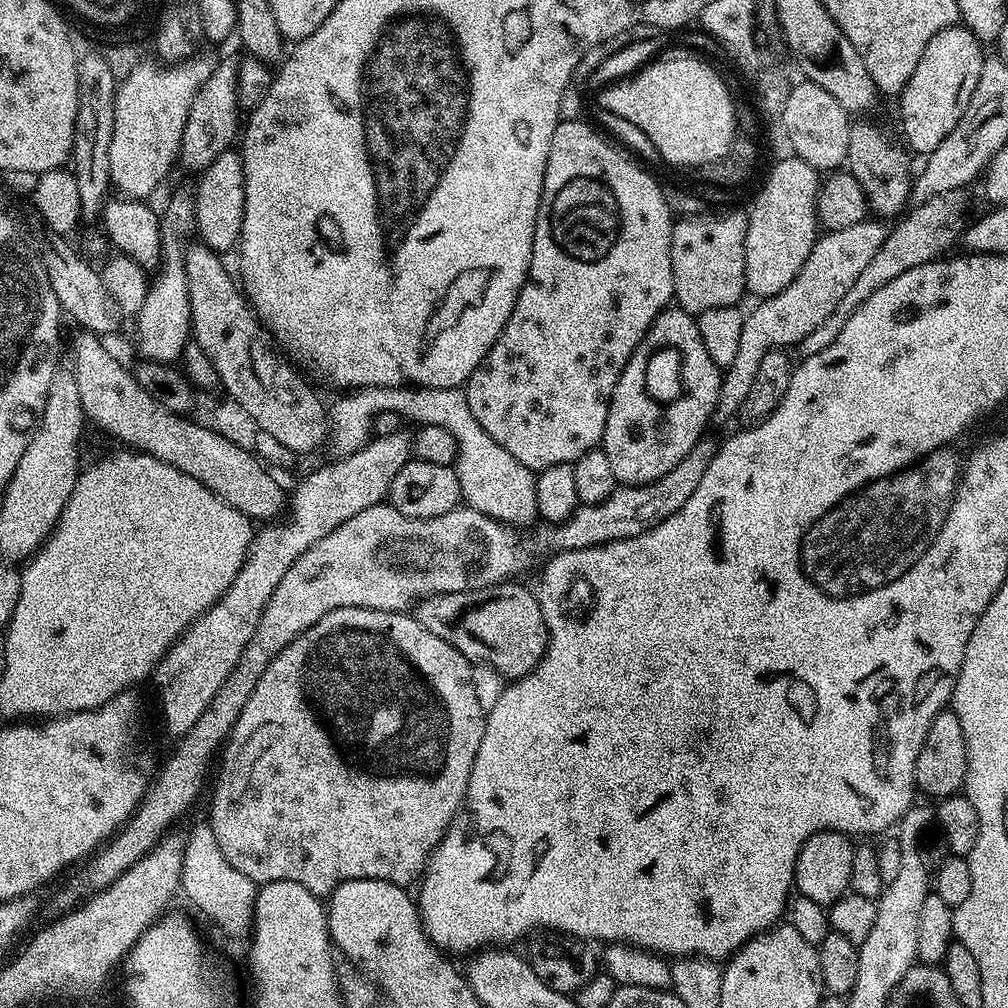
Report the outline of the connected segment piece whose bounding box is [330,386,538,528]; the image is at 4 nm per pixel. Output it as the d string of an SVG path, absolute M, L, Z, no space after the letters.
M366 387L341 396L344 397L330 408L334 417L330 434L337 453L348 455L355 452L360 442L356 430L371 431L376 415L386 411L403 414L410 407L412 417L422 418L424 424L442 425L456 440L454 467L462 492L461 499L467 507L516 528L523 528L522 526L537 519L536 474L532 469L522 465L522 462L518 462L508 450L490 438L486 430L478 425L478 420L470 411L467 393L461 387Z

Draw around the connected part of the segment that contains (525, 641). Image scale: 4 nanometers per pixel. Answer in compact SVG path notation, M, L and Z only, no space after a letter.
M505 582L483 592L431 597L423 605L423 622L473 665L493 668L509 681L518 680L533 672L544 657L548 649L548 631L537 593L516 583L520 582Z

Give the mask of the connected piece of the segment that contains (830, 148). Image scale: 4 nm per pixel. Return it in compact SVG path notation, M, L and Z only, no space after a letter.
M807 78L801 81L801 84L796 82L791 85L784 114L787 133L794 142L795 156L814 166L821 174L839 169L847 161L850 150L850 130L853 126L850 114L838 106L838 98L826 94L822 86Z

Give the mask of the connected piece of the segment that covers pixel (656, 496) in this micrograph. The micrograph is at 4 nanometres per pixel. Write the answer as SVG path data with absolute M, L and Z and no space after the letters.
M700 439L690 450L690 454L686 454L686 458L682 458L682 462L678 462L678 466L674 466L674 470L670 470L670 474L660 480L649 484L618 486L612 491L610 498L597 504L580 504L568 520L542 527L544 529L536 536L537 546L545 548L548 554L593 548L599 544L640 536L655 524L661 524L686 503L686 498L694 494L698 482L702 482L702 474L706 474L706 466L710 466L718 447L717 441L708 439Z

